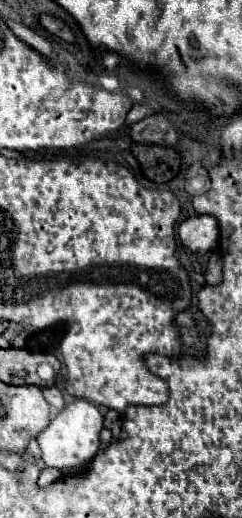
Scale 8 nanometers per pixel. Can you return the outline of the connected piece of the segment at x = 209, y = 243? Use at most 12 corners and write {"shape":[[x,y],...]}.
{"shape":[[209,215],[182,221],[177,232],[193,253],[218,246],[218,223]]}

